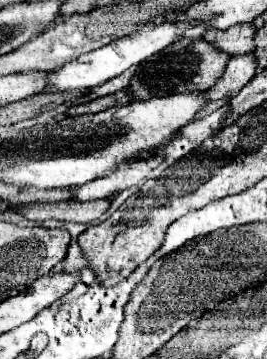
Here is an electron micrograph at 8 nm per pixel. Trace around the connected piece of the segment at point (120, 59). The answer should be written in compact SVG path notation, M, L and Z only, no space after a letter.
M184 20L184 22L156 22L156 24L150 24L142 30L138 30L138 34L132 34L132 36L126 36L126 38L118 38L114 42L110 42L108 46L104 46L102 50L94 50L90 54L84 54L82 58L74 60L74 62L68 62L66 66L54 70L48 74L48 88L46 92L64 92L64 90L74 90L74 88L94 88L94 86L100 86L104 84L106 80L126 72L130 66L138 66L140 62L148 60L150 56L166 50L172 42L176 42L180 36L186 34L186 30L194 28L194 26L200 26L200 20Z

